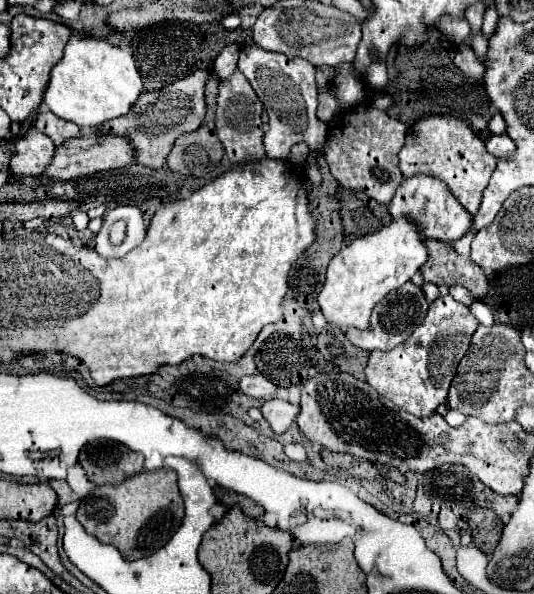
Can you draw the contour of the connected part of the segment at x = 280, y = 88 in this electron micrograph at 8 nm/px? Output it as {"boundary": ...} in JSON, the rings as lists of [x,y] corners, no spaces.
{"boundary":[[[251,46],[239,56],[239,70],[247,76],[259,100],[265,106],[269,116],[269,132],[265,132],[265,150],[267,156],[287,158],[291,146],[307,144],[309,150],[319,148],[325,142],[327,126],[321,124],[315,116],[317,110],[317,86],[315,86],[315,66],[303,58],[291,58],[281,52],[269,52],[257,46]]]}

